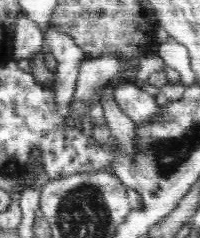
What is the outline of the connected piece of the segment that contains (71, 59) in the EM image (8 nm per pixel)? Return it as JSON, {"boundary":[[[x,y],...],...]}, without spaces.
{"boundary":[[[53,24],[43,33],[44,44],[57,60],[57,68],[54,71],[55,104],[59,111],[68,109],[72,101],[81,63],[87,58],[87,54],[76,44],[74,38],[59,31]]]}

